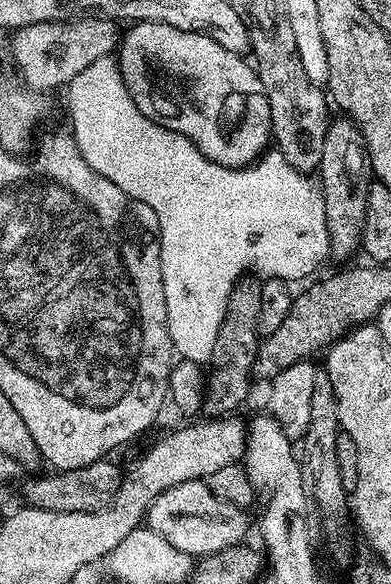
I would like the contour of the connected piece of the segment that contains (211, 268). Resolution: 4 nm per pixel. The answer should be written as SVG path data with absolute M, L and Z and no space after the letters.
M114 57L93 60L89 68L70 82L67 92L67 110L75 125L75 143L89 168L101 172L105 180L113 180L121 192L149 202L153 212L157 212L167 331L174 353L180 359L210 363L213 340L217 340L231 289L244 277L247 271L243 270L252 266L256 270L252 271L263 278L281 278L295 284L298 278L313 273L326 258L332 257L323 191L310 177L291 167L280 149L268 149L250 166L222 166L210 162L194 142L141 113L125 88Z

